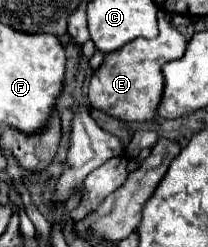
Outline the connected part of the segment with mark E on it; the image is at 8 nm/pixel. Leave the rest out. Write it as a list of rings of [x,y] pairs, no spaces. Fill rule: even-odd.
[[[169,16],[158,19],[158,26],[159,34],[155,39],[133,39],[125,47],[105,55],[99,69],[93,71],[89,83],[87,97],[93,109],[121,121],[151,121],[155,117],[155,107],[159,105],[159,95],[163,93],[163,75],[159,75],[159,67],[183,55],[187,45],[187,37],[173,27]]]

